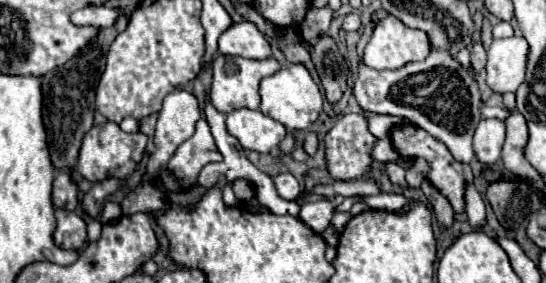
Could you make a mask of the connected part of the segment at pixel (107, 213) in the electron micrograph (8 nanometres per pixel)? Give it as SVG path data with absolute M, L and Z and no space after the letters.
M104 204L102 208L102 214L100 214L100 220L102 222L116 222L116 218L120 218L120 206L118 204Z

